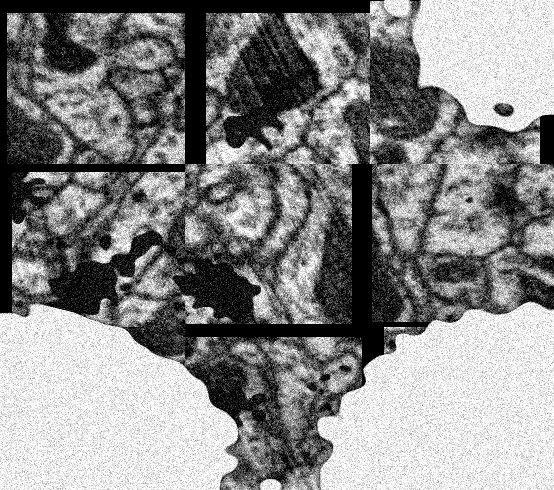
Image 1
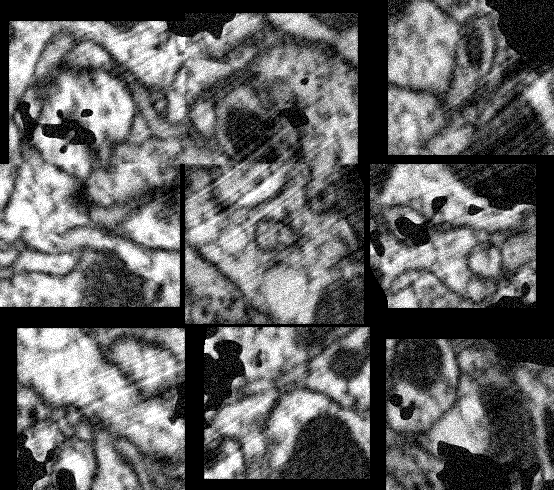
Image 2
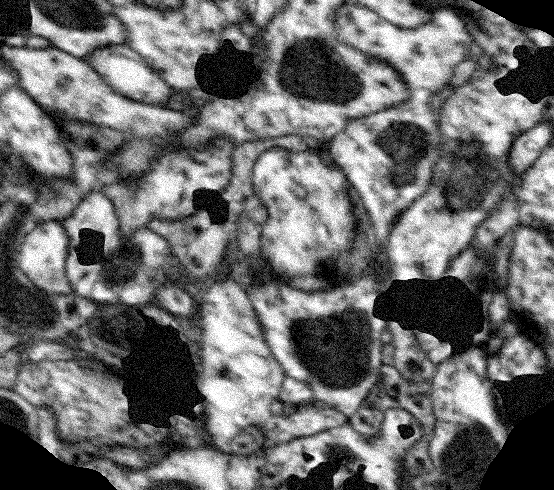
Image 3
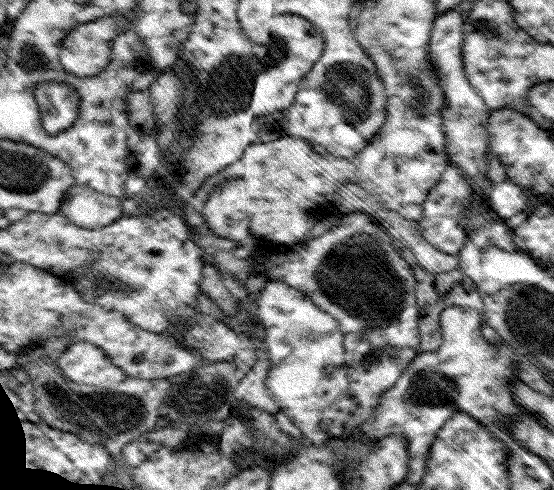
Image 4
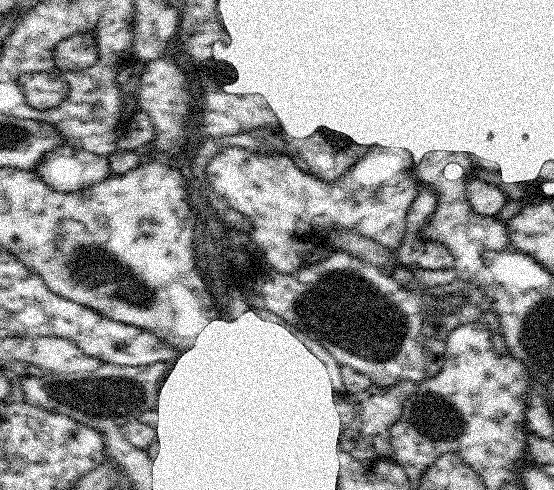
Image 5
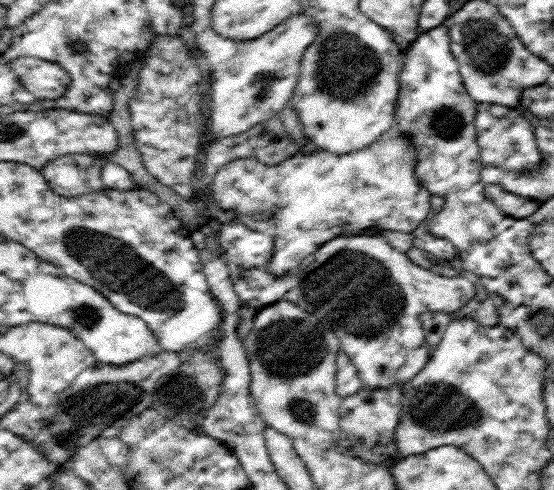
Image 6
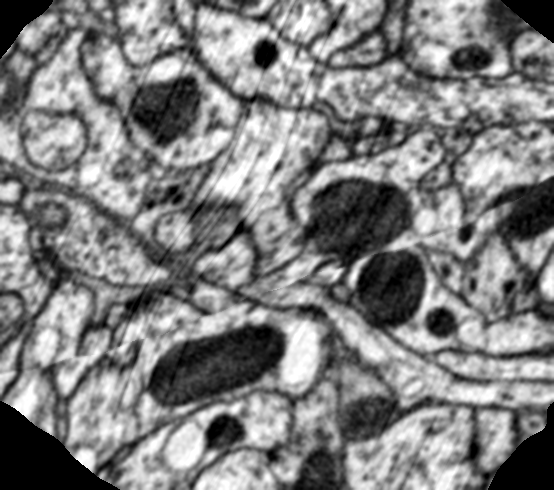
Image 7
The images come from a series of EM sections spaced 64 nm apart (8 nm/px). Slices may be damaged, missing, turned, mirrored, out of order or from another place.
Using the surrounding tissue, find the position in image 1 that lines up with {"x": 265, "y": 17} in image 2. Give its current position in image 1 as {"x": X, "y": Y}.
{"x": 293, "y": 466}

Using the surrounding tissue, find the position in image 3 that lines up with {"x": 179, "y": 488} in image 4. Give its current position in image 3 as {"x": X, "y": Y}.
{"x": 69, "y": 398}

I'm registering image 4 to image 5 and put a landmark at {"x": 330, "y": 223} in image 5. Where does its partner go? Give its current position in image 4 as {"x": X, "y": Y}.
{"x": 347, "y": 191}

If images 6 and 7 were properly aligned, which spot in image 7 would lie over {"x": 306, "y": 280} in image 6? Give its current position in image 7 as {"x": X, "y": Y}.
{"x": 313, "y": 240}

